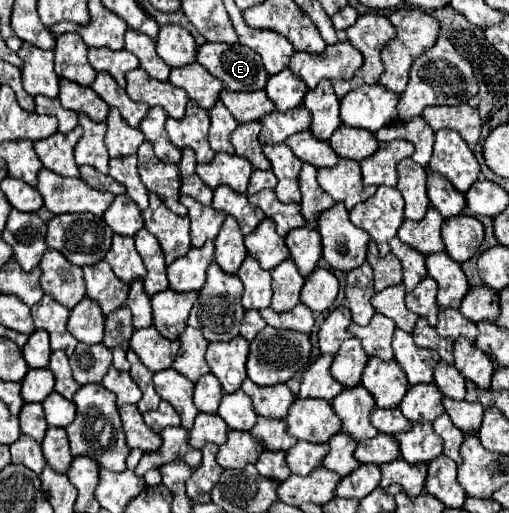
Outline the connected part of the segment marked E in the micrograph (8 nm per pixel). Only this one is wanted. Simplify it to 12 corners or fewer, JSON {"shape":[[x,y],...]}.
{"shape":[[204,43],[196,61],[230,91],[264,89],[260,55]]}

